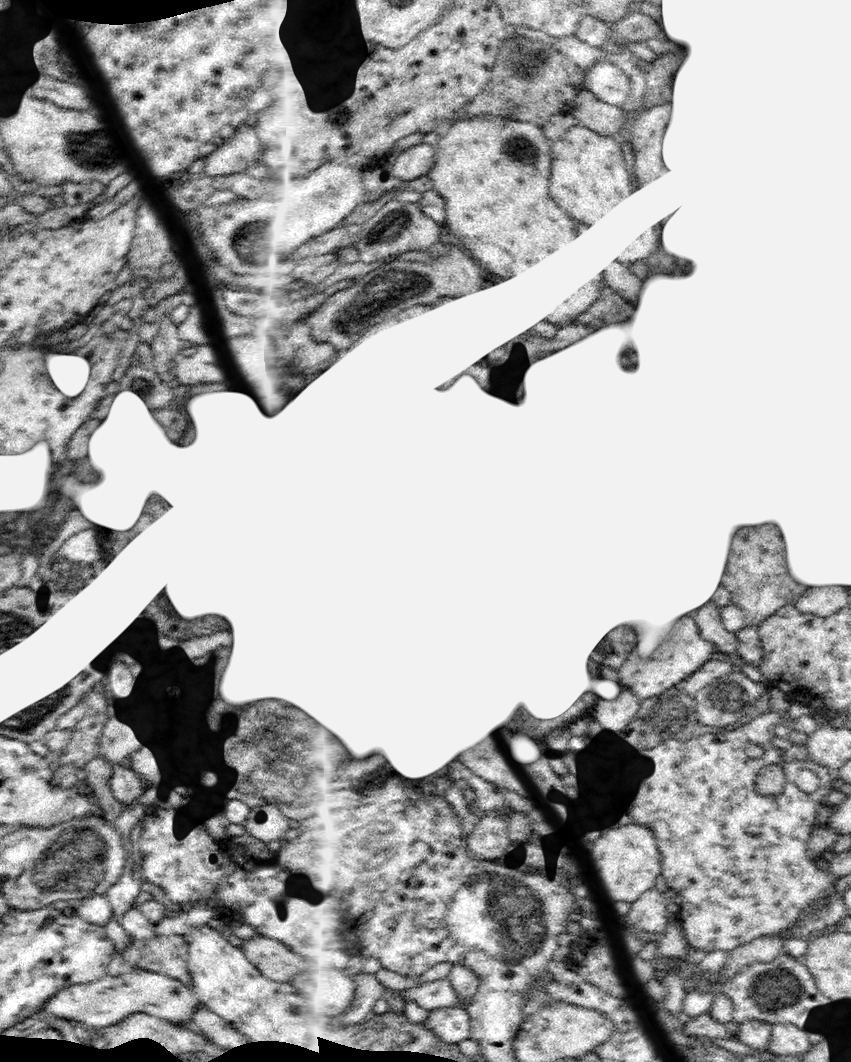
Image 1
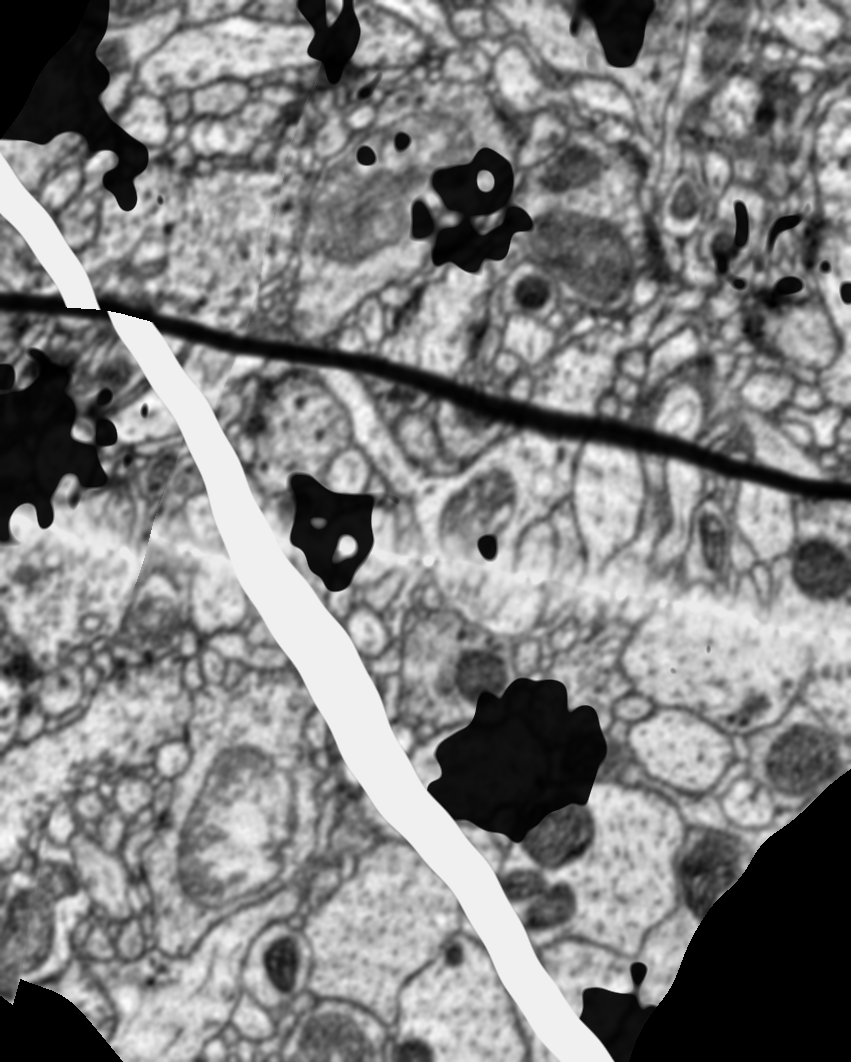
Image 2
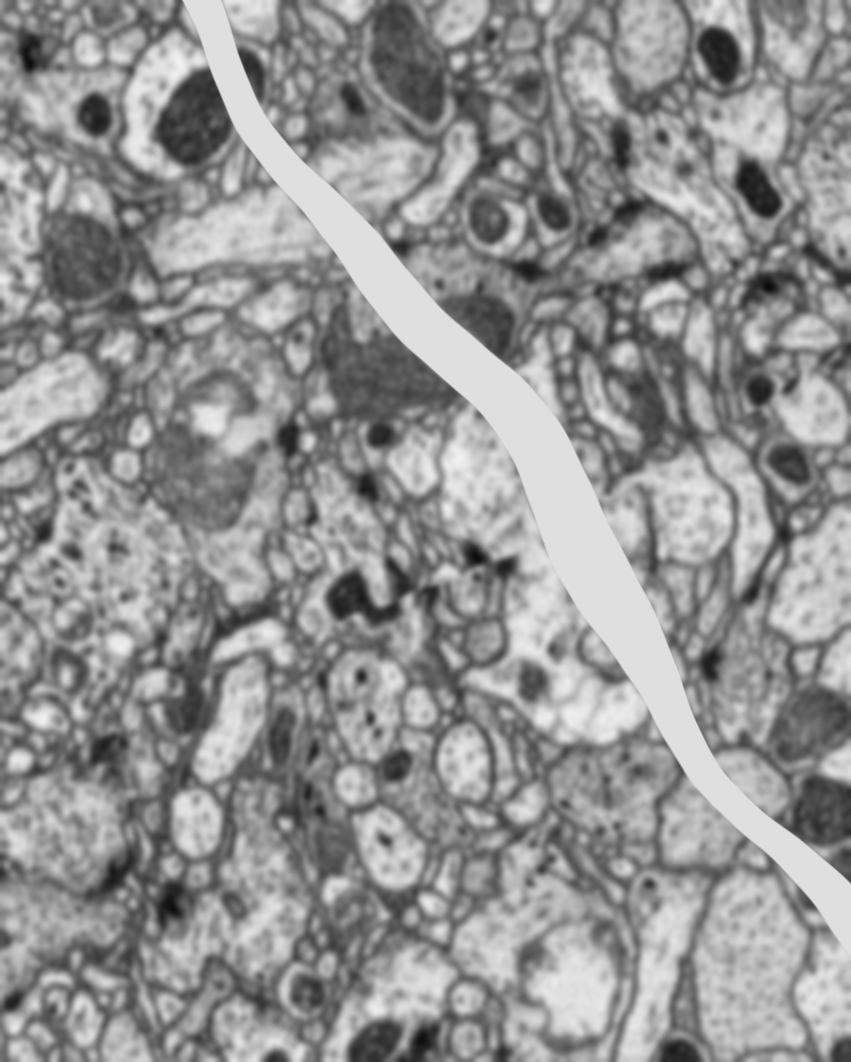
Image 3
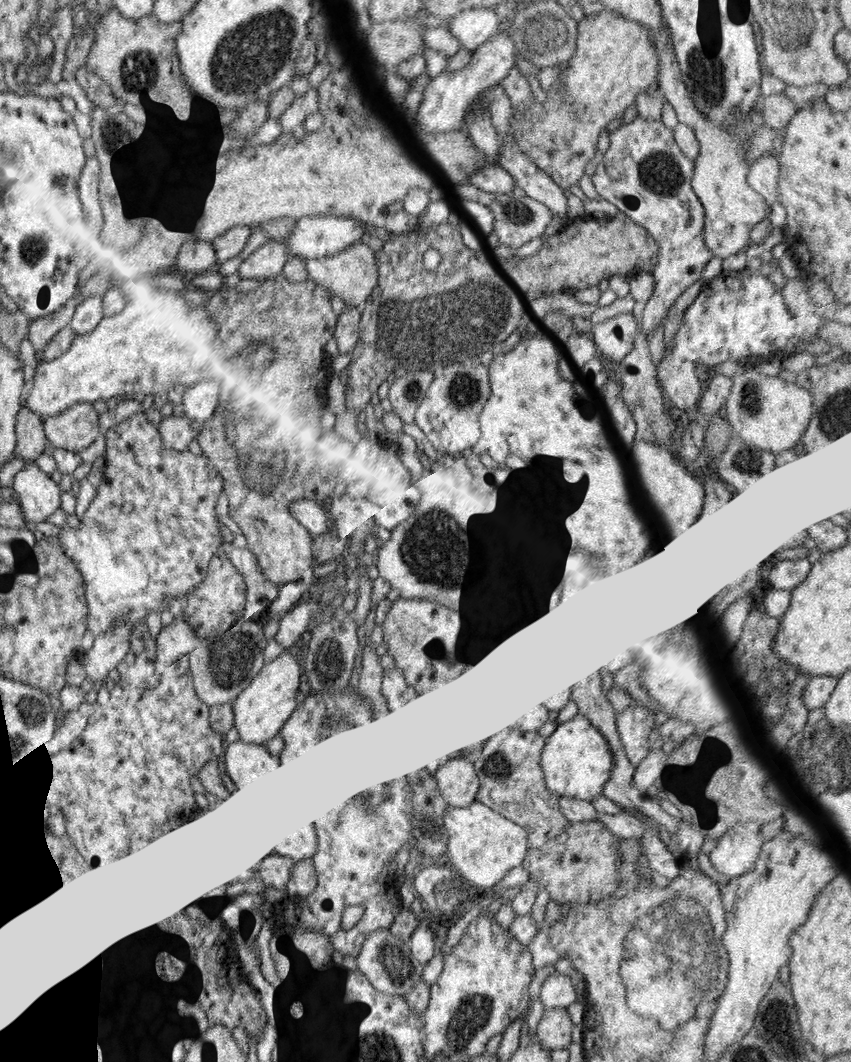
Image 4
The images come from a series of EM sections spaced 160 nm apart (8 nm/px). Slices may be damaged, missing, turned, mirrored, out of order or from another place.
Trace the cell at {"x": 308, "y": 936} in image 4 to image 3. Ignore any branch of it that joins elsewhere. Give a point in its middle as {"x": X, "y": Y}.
{"x": 219, "y": 983}

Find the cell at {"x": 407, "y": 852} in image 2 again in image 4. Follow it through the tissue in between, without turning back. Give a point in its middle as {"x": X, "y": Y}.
{"x": 844, "y": 954}

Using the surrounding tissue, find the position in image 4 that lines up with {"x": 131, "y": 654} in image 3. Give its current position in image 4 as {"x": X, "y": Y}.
{"x": 175, "y": 619}

